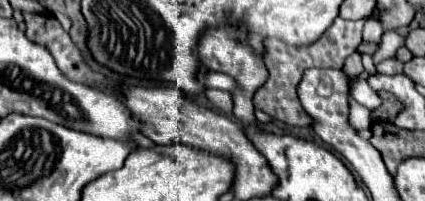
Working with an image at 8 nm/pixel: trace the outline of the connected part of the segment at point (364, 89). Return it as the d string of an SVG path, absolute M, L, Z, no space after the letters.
M350 77L350 85L352 85L352 95L354 95L354 99L356 99L360 105L364 105L364 107L370 109L370 111L374 111L374 109L380 107L382 99L380 99L378 93L366 83L366 79Z

